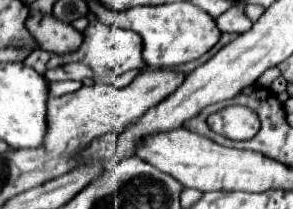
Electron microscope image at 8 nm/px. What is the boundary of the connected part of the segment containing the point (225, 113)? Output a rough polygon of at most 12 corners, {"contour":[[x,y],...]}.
{"contour":[[229,105],[207,117],[223,137],[245,141],[261,121],[253,109]]}

